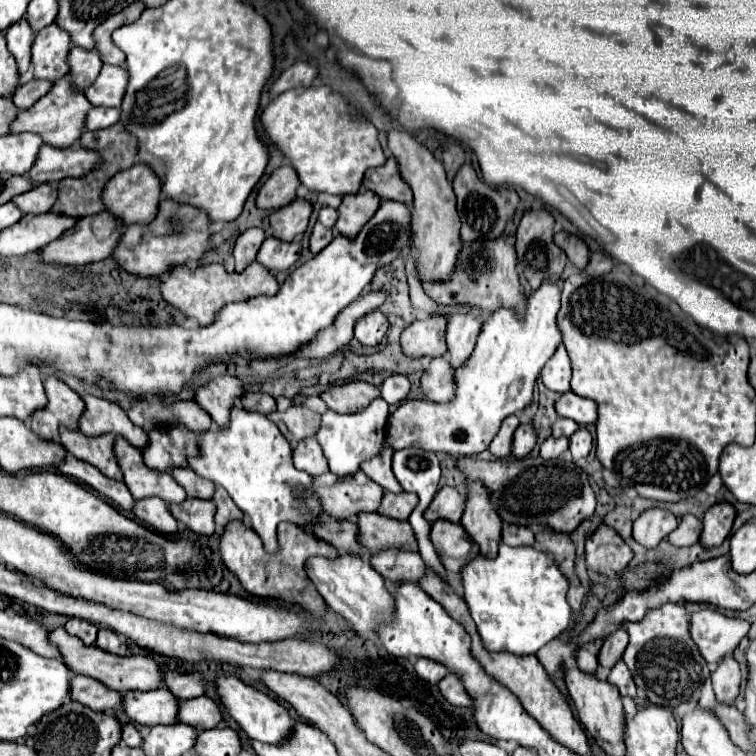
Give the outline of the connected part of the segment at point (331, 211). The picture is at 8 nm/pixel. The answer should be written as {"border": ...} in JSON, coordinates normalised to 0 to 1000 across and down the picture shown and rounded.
{"border":[[[426,274],[423,279],[421,279],[421,292],[429,298],[429,300],[442,300],[442,295],[444,295],[444,287],[447,287],[447,282],[444,282],[444,276],[442,274]]]}

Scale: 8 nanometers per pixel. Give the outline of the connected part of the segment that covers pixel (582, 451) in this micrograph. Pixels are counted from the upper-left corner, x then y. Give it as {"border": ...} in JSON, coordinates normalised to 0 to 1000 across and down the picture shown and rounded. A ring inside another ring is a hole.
{"border":[[[767,565],[757,578],[754,578],[754,599],[759,604],[759,610],[778,604],[778,599],[783,597],[783,578],[775,570],[775,565]]]}

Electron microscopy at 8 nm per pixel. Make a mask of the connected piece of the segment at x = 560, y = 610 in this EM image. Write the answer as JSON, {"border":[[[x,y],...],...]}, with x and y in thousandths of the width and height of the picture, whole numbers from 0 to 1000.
{"border":[[[661,718],[656,739],[632,734],[611,753],[614,795],[646,861],[704,866],[751,832],[757,806],[749,795],[751,769],[720,729]]]}

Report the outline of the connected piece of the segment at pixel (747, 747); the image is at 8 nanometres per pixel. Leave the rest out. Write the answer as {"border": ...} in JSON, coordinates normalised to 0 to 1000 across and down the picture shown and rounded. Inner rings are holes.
{"border":[[[944,933],[939,935],[939,940],[944,946],[950,946],[952,956],[958,956],[966,978],[971,985],[976,985],[981,993],[995,993],[995,980],[992,980],[992,972],[989,972],[989,959],[984,954],[984,946],[968,935],[968,933]]]}

